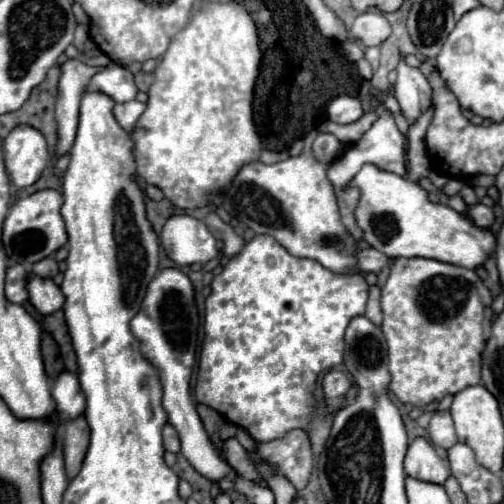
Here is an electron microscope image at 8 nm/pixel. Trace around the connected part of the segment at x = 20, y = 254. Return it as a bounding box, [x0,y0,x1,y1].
[2,189,66,267]

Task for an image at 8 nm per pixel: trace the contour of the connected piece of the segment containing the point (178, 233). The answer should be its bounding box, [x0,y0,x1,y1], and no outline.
[162,215,220,265]

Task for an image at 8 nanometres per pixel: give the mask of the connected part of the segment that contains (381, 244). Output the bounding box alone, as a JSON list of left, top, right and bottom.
[348,163,496,269]

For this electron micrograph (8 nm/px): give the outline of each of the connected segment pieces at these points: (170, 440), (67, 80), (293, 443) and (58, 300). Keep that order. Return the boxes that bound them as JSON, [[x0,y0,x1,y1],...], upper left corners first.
[[162,425,178,453],[56,59,100,155],[250,429,312,489],[26,273,64,315]]

